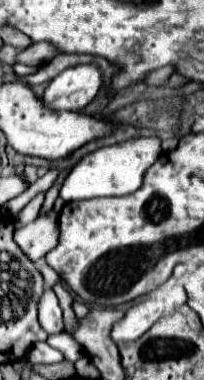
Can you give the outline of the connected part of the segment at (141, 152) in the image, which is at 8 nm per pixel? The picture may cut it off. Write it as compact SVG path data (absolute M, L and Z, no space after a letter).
M141 136L131 138L113 146L103 146L85 158L73 168L59 191L59 197L65 202L71 200L87 200L97 196L125 196L137 190L143 182L145 170L161 156L161 140L157 136Z

